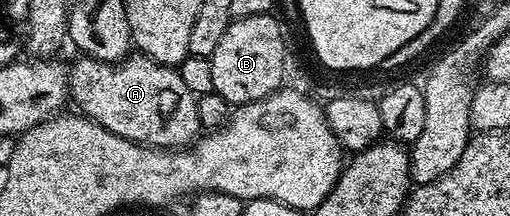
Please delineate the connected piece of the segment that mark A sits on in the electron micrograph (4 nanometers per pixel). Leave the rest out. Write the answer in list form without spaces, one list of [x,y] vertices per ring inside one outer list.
[[[140,52],[130,53],[129,57],[122,58],[116,64],[84,56],[78,59],[71,66],[69,89],[72,101],[77,101],[76,109],[84,117],[98,122],[103,128],[107,128],[107,132],[115,132],[115,136],[123,136],[141,146],[156,146],[159,150],[185,148],[197,141],[203,130],[197,107],[198,95],[193,94],[187,84],[183,84],[180,69],[159,64]]]

